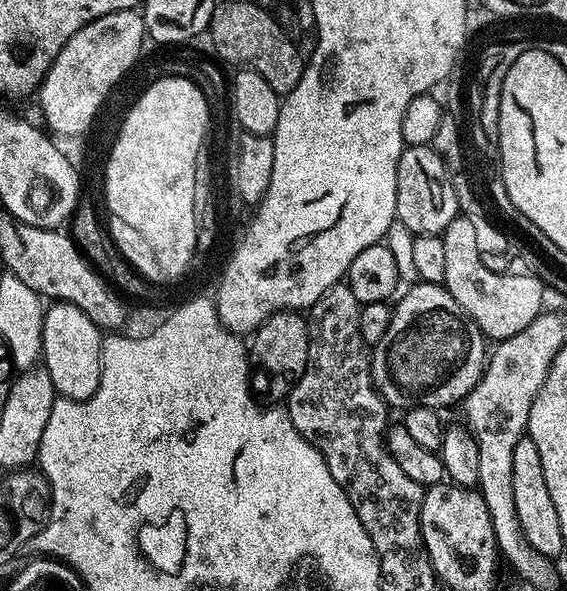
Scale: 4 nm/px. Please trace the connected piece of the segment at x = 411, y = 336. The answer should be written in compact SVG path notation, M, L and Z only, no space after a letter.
M417 283L405 288L403 292L399 294L400 302L392 309L390 327L386 327L386 335L382 335L382 339L370 353L373 385L379 389L380 396L385 402L392 407L425 405L439 410L440 405L452 405L455 401L463 402L472 388L480 382L480 375L486 364L486 339L478 339L480 328L469 320L467 323L456 323L463 317L440 315L440 305L446 305L448 293L443 284Z

